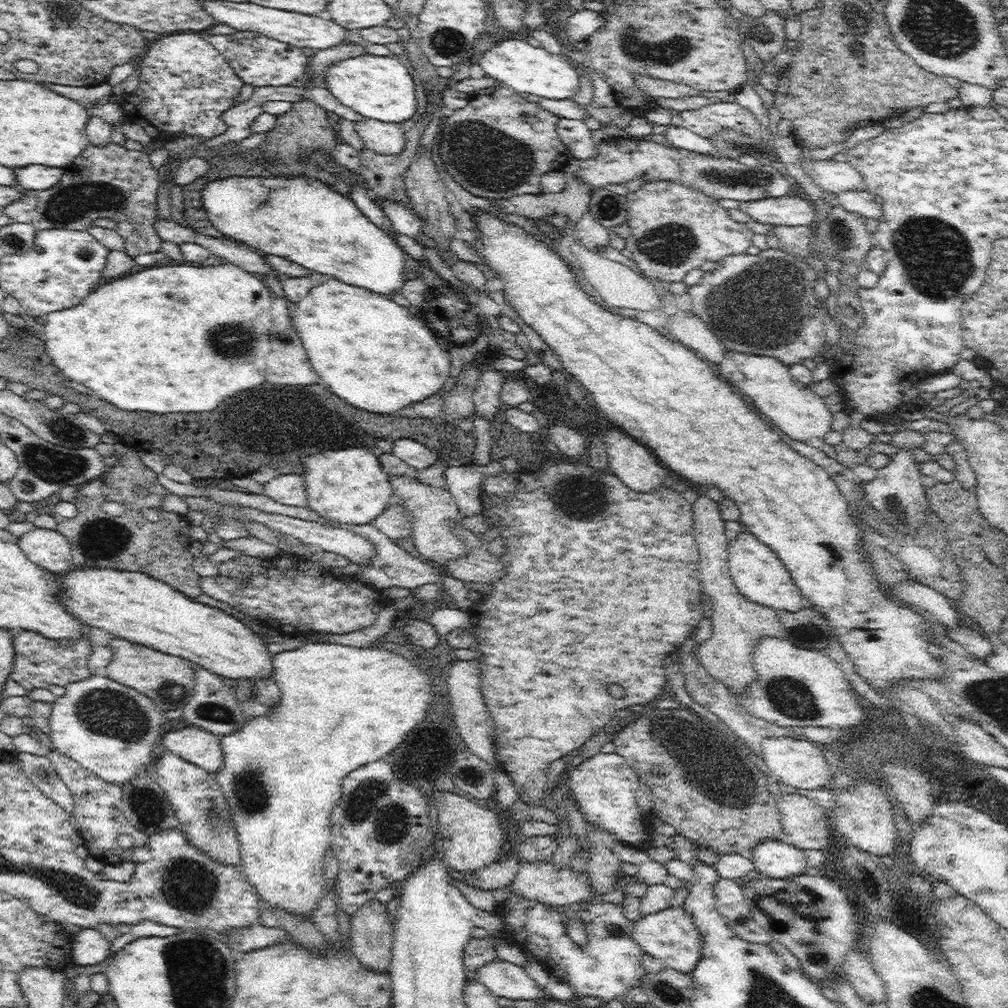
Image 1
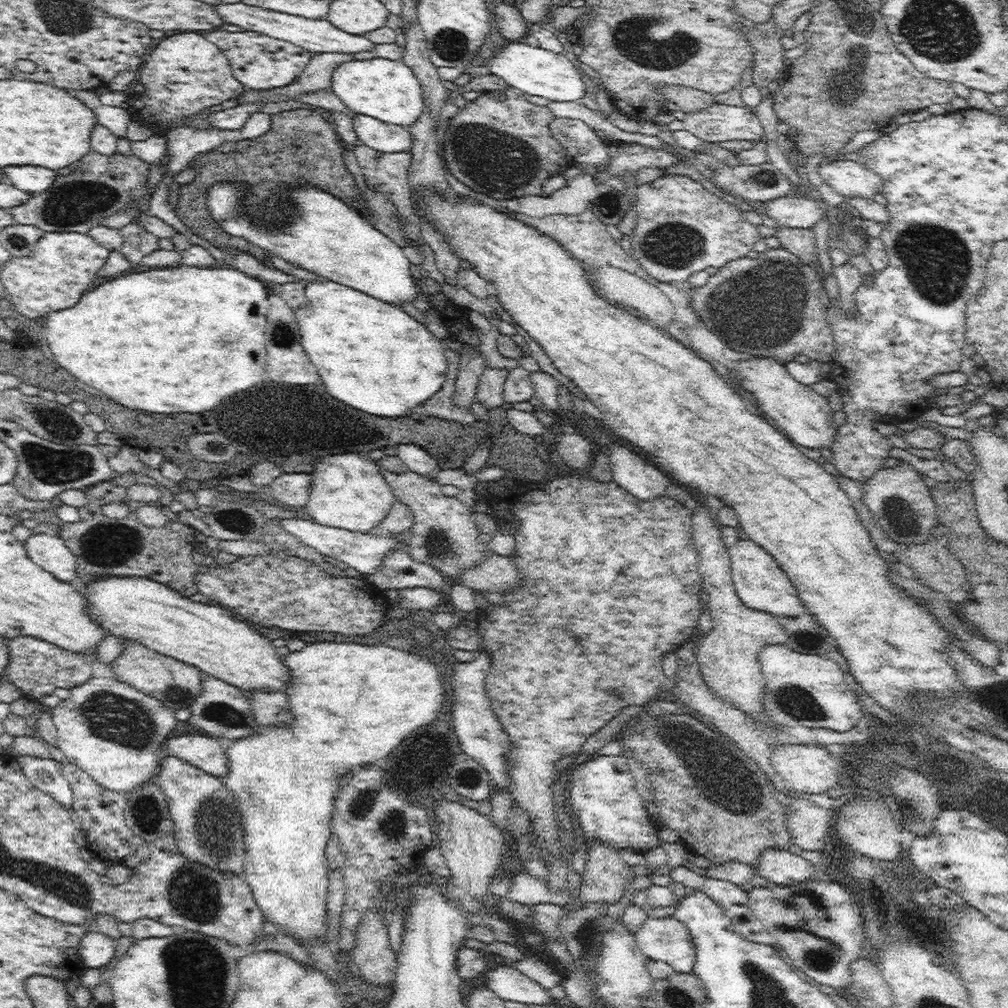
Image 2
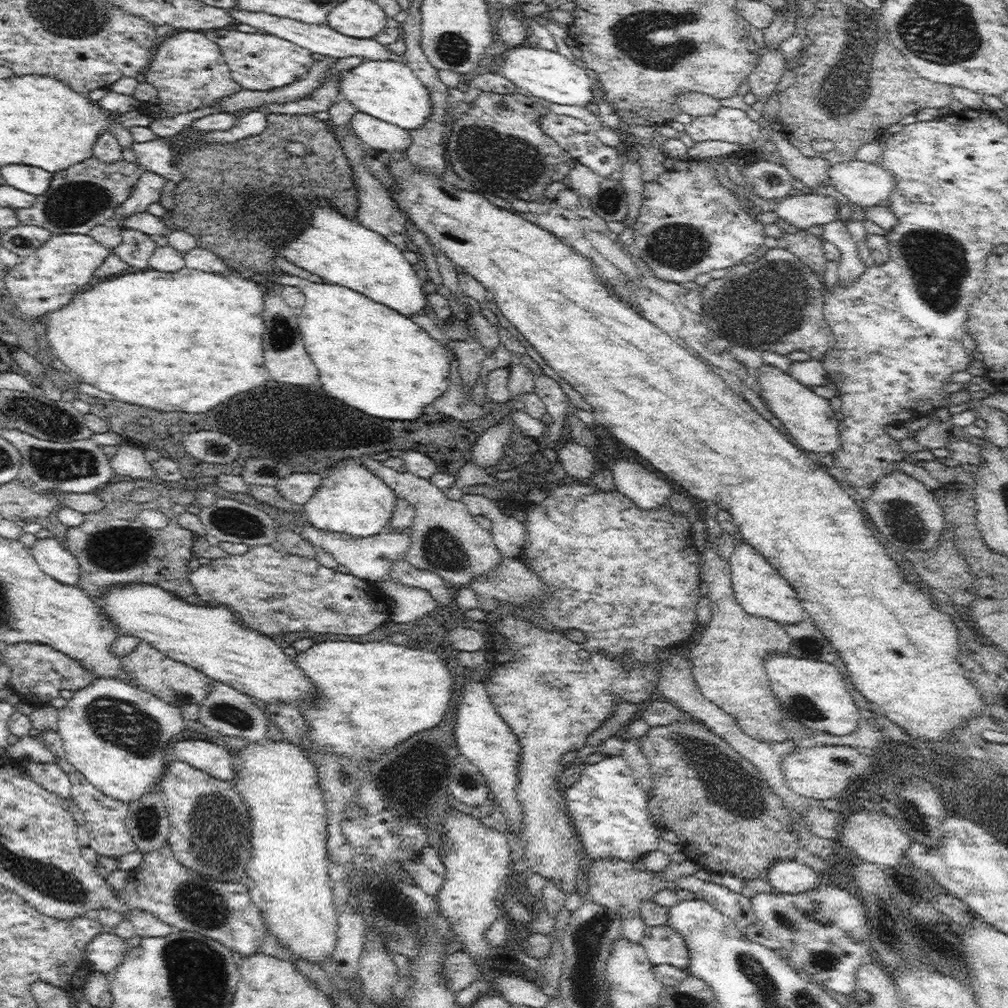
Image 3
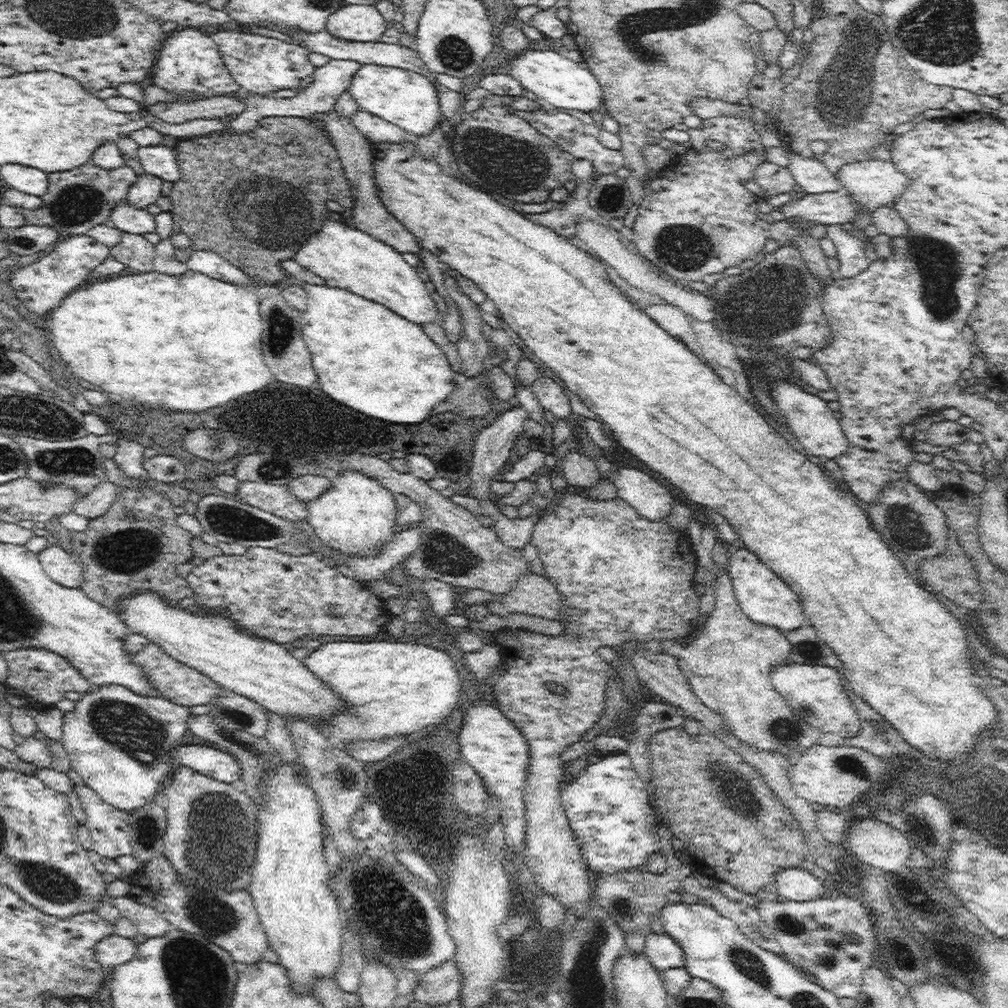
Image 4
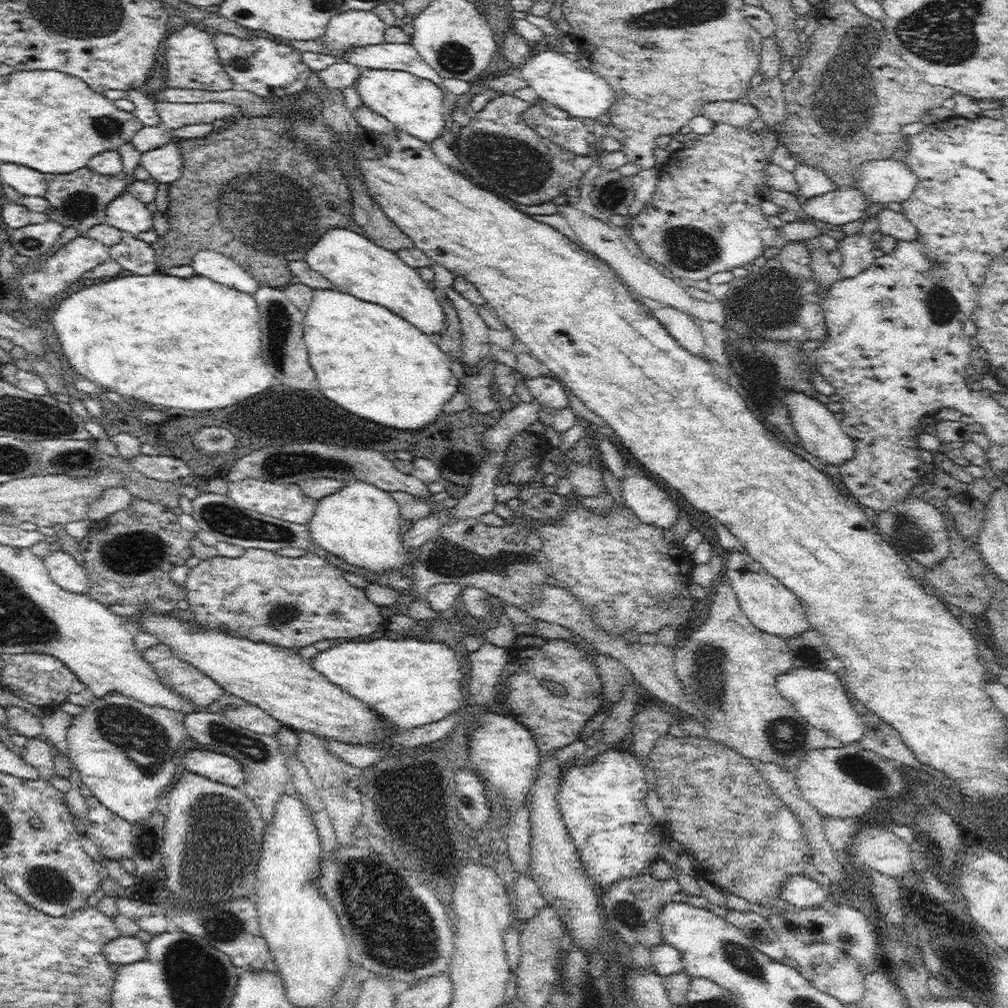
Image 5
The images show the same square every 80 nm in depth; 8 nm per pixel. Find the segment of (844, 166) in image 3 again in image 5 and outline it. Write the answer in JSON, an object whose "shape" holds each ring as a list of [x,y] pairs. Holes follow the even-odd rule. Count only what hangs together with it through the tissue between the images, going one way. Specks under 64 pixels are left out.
{"shape":[[[890,158],[863,162],[853,174],[853,186],[874,204],[900,204],[918,181],[904,161]]]}

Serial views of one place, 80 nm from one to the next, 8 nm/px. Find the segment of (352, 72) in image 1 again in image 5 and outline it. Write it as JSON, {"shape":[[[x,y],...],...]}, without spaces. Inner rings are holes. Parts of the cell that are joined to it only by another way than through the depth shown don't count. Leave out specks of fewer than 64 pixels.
{"shape":[[[363,69],[355,87],[362,103],[385,116],[396,125],[396,129],[405,130],[427,143],[447,137],[444,129],[448,117],[444,109],[444,92],[435,82],[405,70]]]}

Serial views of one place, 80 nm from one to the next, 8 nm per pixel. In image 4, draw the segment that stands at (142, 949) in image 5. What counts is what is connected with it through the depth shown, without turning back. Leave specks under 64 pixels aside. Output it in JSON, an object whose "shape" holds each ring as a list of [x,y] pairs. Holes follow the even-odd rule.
{"shape":[[[111,934],[96,943],[96,960],[105,974],[106,982],[110,982],[114,968],[128,962],[136,954],[138,944],[134,939]]]}

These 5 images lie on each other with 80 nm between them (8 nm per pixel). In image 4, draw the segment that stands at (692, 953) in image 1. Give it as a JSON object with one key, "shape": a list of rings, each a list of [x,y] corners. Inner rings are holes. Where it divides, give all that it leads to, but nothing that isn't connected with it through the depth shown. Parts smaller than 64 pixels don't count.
{"shape":[[[654,932],[647,934],[645,950],[645,955],[658,972],[667,968],[685,966],[686,959],[682,947],[666,933],[657,934]]]}

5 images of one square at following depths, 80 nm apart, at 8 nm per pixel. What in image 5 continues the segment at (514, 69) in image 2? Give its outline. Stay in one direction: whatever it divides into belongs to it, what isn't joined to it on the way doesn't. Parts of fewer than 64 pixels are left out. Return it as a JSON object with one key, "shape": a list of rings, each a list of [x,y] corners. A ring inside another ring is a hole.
{"shape":[[[556,51],[532,53],[520,69],[521,77],[539,98],[566,110],[572,116],[598,119],[600,114],[608,114],[608,110],[616,104],[616,94],[604,78]]]}

